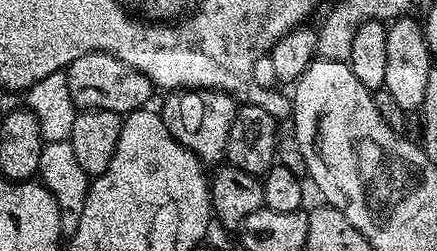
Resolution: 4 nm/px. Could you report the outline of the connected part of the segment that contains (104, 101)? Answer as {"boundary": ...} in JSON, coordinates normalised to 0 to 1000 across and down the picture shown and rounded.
{"boundary":[[[211,203],[181,227],[146,287],[162,402],[185,442],[252,442],[279,466],[297,442],[343,422],[341,390],[355,375],[350,327],[327,291],[300,275],[281,239],[233,203]]]}

